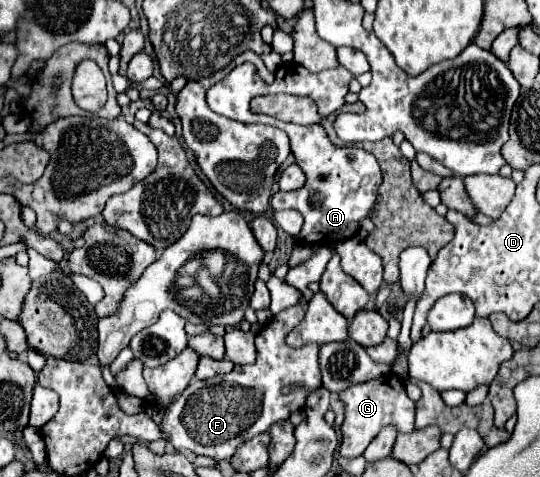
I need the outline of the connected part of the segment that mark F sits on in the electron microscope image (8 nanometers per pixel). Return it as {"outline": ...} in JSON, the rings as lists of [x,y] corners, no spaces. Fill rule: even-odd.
{"outline":[[[294,305],[278,315],[272,317],[272,321],[256,335],[256,361],[252,365],[234,365],[234,369],[228,375],[212,377],[212,379],[192,379],[190,385],[166,407],[164,419],[160,427],[168,433],[170,443],[176,449],[190,449],[196,455],[206,455],[216,461],[230,459],[234,451],[250,441],[252,437],[268,431],[274,423],[286,421],[292,413],[302,411],[306,407],[308,393],[314,389],[322,387],[322,375],[320,375],[320,365],[318,365],[318,351],[320,345],[310,343],[300,349],[292,349],[284,345],[284,329],[294,329],[300,321],[304,319],[304,307]],[[284,387],[292,387],[290,393],[284,393]]]}

